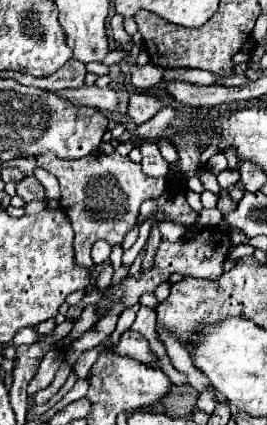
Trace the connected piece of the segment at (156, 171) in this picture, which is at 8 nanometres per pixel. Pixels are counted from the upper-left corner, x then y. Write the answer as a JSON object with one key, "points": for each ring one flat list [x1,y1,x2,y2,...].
{"points":[[142,143,140,145,140,153,142,153,142,173,146,177,166,177,170,167,164,161,164,157,160,155,158,145,154,143]]}

